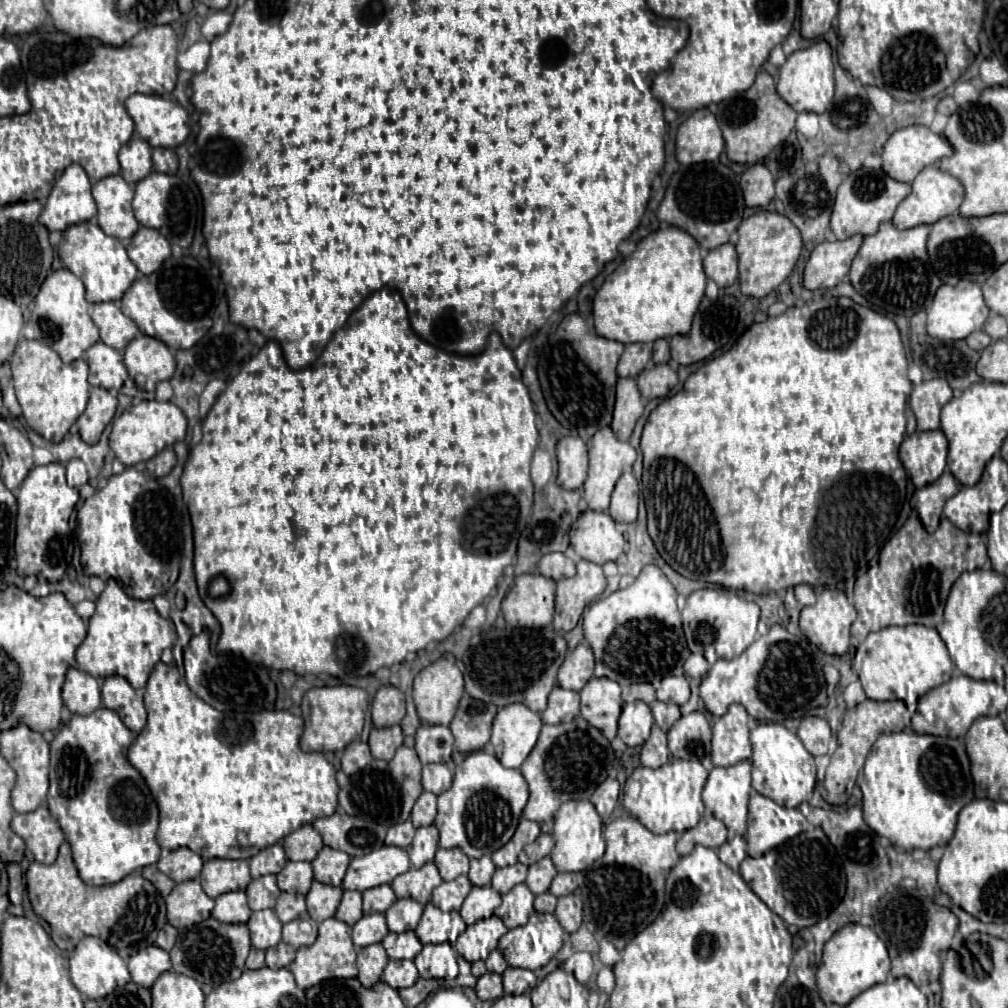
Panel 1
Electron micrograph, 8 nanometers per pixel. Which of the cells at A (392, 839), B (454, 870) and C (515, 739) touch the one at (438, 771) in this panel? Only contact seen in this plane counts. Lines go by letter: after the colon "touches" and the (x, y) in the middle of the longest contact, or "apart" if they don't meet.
A: apart
B: apart
C: apart

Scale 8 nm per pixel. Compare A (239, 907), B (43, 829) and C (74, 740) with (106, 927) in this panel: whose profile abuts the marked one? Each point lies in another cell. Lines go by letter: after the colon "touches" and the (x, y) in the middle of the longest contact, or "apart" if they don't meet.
A: apart
B: touches (55, 858)
C: touches (88, 883)

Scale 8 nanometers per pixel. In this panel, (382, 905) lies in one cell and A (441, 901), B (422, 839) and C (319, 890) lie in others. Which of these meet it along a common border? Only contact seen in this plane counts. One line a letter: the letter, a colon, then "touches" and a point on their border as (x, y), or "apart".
A: apart
B: apart
C: apart

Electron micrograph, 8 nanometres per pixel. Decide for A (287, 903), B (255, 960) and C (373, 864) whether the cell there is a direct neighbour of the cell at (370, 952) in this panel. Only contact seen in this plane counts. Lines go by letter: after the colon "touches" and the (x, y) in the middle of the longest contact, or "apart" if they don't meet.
A: apart
B: apart
C: apart

